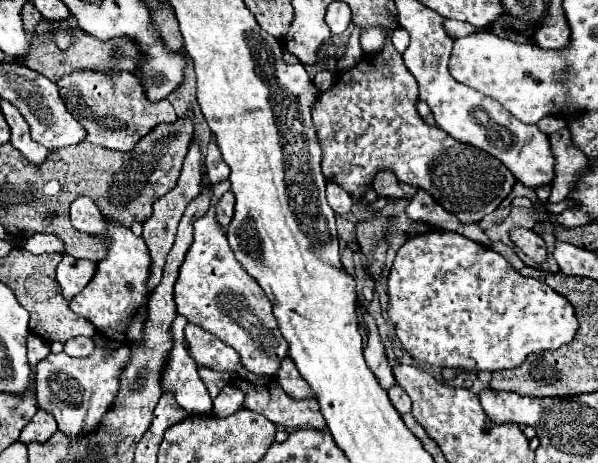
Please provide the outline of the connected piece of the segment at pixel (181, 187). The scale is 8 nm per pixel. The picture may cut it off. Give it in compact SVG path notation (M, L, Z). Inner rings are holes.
M193 143L189 147L187 157L185 157L183 171L181 171L181 177L177 181L177 187L171 193L167 193L165 197L161 197L161 199L155 201L155 205L153 205L153 217L149 221L145 221L145 225L143 225L143 239L145 239L149 255L151 255L151 279L147 279L147 289L149 291L153 291L153 287L159 285L163 263L165 263L165 257L167 257L169 249L173 247L173 239L175 239L175 231L177 231L177 225L181 221L181 215L183 215L185 207L199 193L201 193L201 153L199 153L199 145Z

